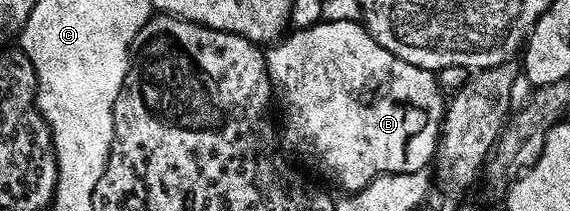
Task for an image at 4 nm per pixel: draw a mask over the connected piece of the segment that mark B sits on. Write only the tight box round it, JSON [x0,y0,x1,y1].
[267,21,446,192]

